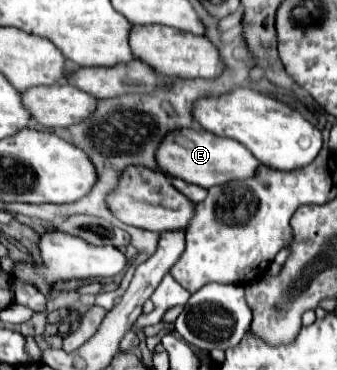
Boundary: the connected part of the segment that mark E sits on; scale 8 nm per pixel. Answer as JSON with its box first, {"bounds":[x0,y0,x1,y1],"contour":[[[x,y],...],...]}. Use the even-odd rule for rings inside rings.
{"bounds":[159,127,261,189],"contour":[[[195,127],[191,131],[175,131],[175,135],[167,135],[163,147],[159,147],[159,167],[169,175],[179,177],[187,183],[211,189],[215,185],[225,185],[231,181],[255,177],[261,167],[261,161],[235,139],[217,137],[201,127]]]}

